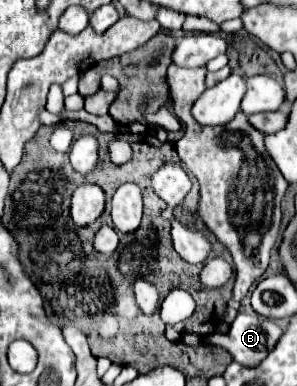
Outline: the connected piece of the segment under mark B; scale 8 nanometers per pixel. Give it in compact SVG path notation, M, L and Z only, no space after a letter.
M239 314L227 334L217 332L211 336L211 344L227 350L241 366L255 368L275 348L281 334L281 326L273 320L265 320L257 314Z

